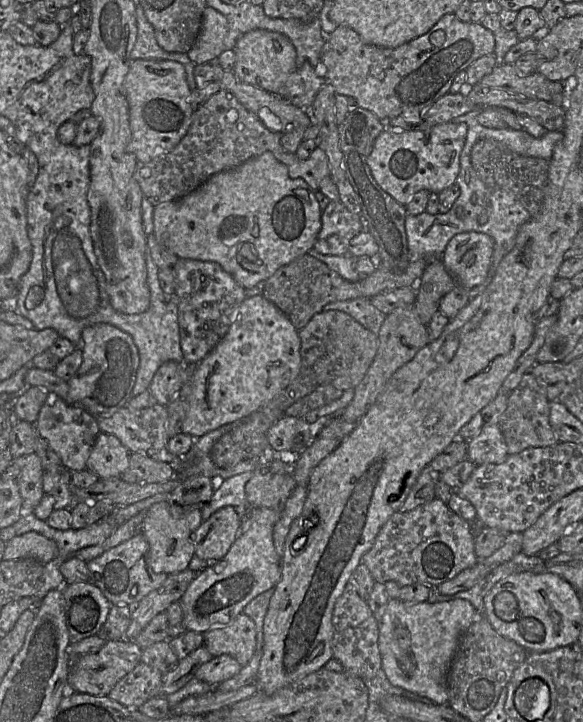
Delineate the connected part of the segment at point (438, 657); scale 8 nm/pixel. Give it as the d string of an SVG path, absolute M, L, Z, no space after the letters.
M389 598L384 614L378 622L378 646L382 669L390 683L424 696L435 704L448 704L447 674L449 668L457 652L461 636L474 622L479 613L482 612L478 612L468 600L464 599L407 603Z

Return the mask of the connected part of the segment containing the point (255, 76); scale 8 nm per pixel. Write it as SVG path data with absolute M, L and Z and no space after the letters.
M264 29L251 30L240 36L234 47L233 72L247 84L277 94L296 68L296 50L291 40L279 32Z

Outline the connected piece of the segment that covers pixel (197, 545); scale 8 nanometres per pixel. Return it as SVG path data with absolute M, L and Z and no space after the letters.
M226 506L203 521L193 533L194 556L209 563L223 558L242 528L242 518Z

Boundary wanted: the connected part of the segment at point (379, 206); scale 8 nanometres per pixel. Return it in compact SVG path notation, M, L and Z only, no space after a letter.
M337 93L335 95L335 115L339 146L343 153L343 169L346 179L358 195L363 229L371 233L378 244L377 263L395 274L401 274L410 263L405 231L407 209L379 186L367 164L367 158L373 150L376 138L386 129L387 125L374 113L360 107L353 97Z

